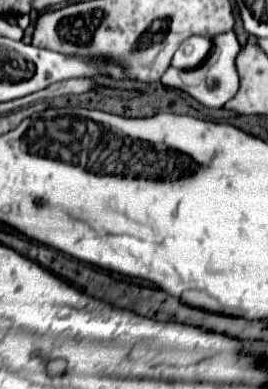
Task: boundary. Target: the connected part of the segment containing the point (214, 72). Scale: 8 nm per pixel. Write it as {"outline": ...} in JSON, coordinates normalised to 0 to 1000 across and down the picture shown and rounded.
{"outline":[[[843,80],[821,90],[791,95],[791,136],[776,136],[769,157],[731,177],[731,183],[701,183],[701,188],[746,188],[746,208],[739,213],[701,213],[694,208],[694,183],[672,183],[657,172],[634,172],[612,198],[604,213],[642,224],[642,229],[679,229],[694,239],[709,239],[731,260],[746,260],[769,275],[836,275],[836,265],[851,265],[858,254],[873,254],[896,234],[896,193],[888,193],[888,172],[881,172],[881,147],[896,136],[896,111],[873,80]]]}

